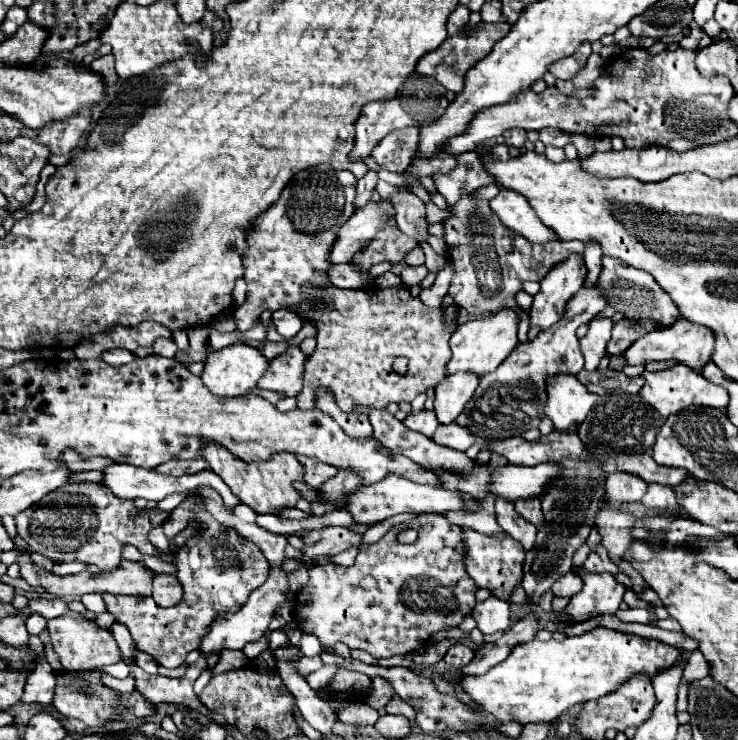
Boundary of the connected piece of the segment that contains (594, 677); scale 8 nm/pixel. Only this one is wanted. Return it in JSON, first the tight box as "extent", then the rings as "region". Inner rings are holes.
{"extent":[453,626,679,722],"region":[[[597,626],[595,630],[565,638],[563,642],[541,642],[535,638],[517,644],[511,654],[487,674],[461,676],[459,680],[453,680],[453,684],[501,722],[553,722],[569,706],[597,700],[641,670],[653,676],[663,666],[671,666],[677,658],[679,654],[671,644]]]}

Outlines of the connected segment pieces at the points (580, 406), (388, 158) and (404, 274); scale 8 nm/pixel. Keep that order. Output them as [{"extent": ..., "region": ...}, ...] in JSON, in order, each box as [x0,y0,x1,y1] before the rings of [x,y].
[{"extent":[545,374,597,432],"region":[[[557,374],[547,380],[545,414],[553,420],[557,432],[579,426],[593,408],[597,394],[589,392],[575,376]]]},{"extent":[371,126,419,172],"region":[[[415,126],[395,130],[385,136],[371,152],[371,158],[389,172],[405,172],[417,152],[419,130]]]},{"extent":[399,266,427,286],"region":[[[405,266],[399,276],[401,276],[401,280],[403,280],[405,284],[415,286],[415,284],[421,284],[421,280],[427,276],[427,268],[425,268],[425,266],[415,266],[415,268]]]}]

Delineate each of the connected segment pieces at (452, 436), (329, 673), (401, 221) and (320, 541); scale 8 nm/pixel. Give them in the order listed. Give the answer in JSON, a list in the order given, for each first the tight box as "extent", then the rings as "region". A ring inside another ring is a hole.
[{"extent":[433,422,475,452],"region":[[[455,422],[449,424],[449,426],[439,426],[437,432],[433,434],[433,440],[441,446],[455,448],[455,450],[461,450],[461,452],[465,452],[471,444],[475,444],[473,434],[469,434],[469,430],[465,430],[463,426],[457,426]]]},{"extent":[306,665,343,690],"region":[[[329,665],[320,668],[320,670],[315,671],[309,674],[306,677],[308,684],[314,690],[318,690],[321,687],[325,687],[329,685],[329,683],[334,678],[335,674],[339,671],[339,669],[343,668],[343,666],[337,665]]]},{"extent":[377,180,429,240],"region":[[[379,180],[377,192],[381,198],[391,198],[395,200],[397,208],[397,226],[405,236],[413,236],[416,240],[429,238],[429,222],[425,216],[425,204],[411,192],[399,192],[397,186],[387,184]]]},{"extent":[303,528,361,558],"region":[[[323,528],[323,530],[311,530],[303,542],[305,542],[305,556],[315,558],[315,556],[335,556],[341,554],[353,546],[359,546],[361,534],[353,532],[349,528]]]}]

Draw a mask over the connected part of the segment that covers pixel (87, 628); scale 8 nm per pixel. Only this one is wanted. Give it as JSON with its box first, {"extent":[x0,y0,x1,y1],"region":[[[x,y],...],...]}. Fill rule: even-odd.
{"extent":[49,612,121,672],"region":[[[67,612],[65,616],[49,620],[49,636],[51,636],[55,652],[59,654],[63,668],[77,670],[77,672],[99,670],[103,666],[109,666],[121,660],[121,652],[115,644],[113,634],[105,628],[99,628],[93,620],[85,620],[79,612]]]}

